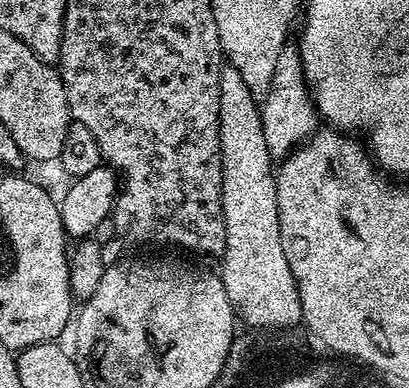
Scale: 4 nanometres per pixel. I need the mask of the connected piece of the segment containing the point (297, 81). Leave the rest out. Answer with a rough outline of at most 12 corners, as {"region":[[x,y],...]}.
{"region":[[294,46],[260,104],[266,147],[286,158],[318,130]]}

